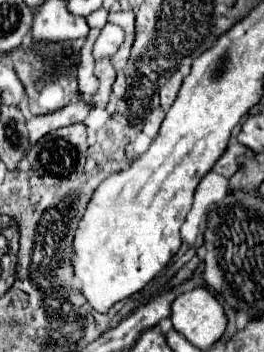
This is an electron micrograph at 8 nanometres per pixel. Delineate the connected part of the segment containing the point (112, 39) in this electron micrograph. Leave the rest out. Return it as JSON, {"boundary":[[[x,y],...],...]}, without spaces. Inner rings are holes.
{"boundary":[[[106,23],[100,37],[94,43],[94,49],[92,49],[94,59],[98,61],[98,59],[114,55],[118,51],[118,47],[122,45],[122,39],[124,39],[124,31],[112,23]]]}

